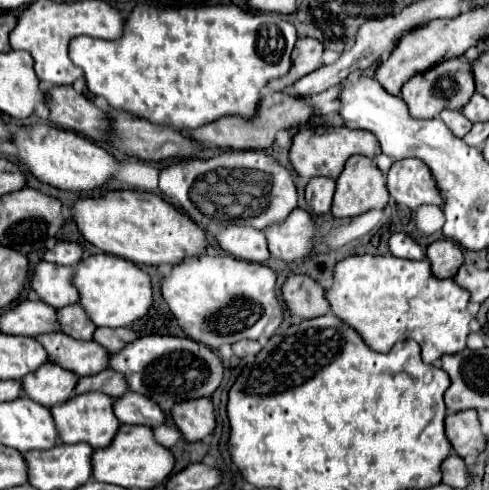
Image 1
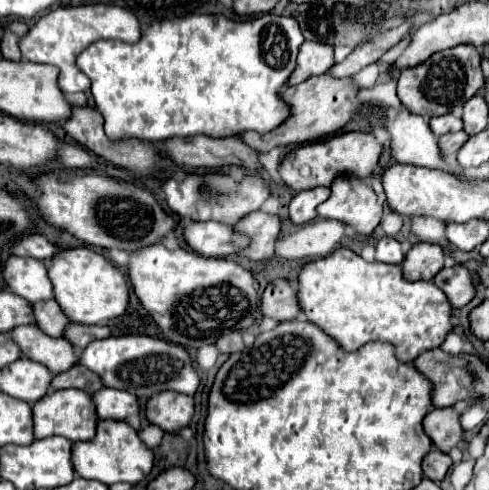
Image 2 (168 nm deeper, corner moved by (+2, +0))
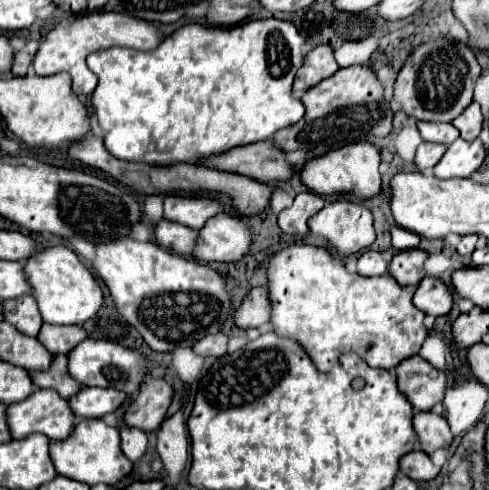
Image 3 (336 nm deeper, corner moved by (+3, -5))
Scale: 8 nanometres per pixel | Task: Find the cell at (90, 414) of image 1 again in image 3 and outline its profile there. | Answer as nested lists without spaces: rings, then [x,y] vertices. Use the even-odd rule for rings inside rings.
[[[37,388],[33,394],[29,394],[25,400],[13,402],[7,406],[5,410],[5,422],[9,428],[11,438],[25,438],[33,432],[45,434],[51,440],[63,440],[71,434],[73,430],[73,412],[69,410],[67,400],[63,400],[55,390],[47,390],[47,388]]]

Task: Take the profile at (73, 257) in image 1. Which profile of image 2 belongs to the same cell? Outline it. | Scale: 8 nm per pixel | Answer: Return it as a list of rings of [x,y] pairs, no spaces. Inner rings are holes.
[[[28,235],[22,241],[18,241],[18,245],[14,245],[12,251],[14,255],[20,255],[20,257],[34,257],[40,261],[50,261],[58,249],[44,235]]]

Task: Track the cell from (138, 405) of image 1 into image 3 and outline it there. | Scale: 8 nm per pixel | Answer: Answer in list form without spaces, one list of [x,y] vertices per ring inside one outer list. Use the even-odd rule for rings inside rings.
[[[83,386],[71,398],[67,398],[69,408],[77,420],[101,418],[109,412],[115,412],[123,404],[123,400],[125,400],[125,394],[121,390],[87,388],[87,386]]]

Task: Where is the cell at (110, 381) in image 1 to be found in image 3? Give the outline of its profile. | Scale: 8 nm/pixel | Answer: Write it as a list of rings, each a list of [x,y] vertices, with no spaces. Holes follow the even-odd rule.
[[[55,354],[53,362],[49,364],[47,370],[29,372],[33,378],[33,384],[37,388],[53,388],[59,392],[61,398],[69,398],[75,390],[81,390],[81,384],[73,382],[73,378],[69,378],[69,372],[65,368],[65,358],[67,356]]]

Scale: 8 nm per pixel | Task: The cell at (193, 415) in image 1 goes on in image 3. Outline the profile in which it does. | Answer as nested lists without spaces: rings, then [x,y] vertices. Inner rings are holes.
[[[149,374],[141,384],[139,394],[129,404],[123,422],[127,426],[135,426],[145,432],[157,430],[159,424],[165,420],[165,412],[171,404],[171,396],[173,396],[173,388],[163,378],[155,378]]]

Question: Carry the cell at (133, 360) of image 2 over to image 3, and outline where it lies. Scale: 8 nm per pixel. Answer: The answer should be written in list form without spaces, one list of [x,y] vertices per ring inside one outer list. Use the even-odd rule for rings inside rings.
[[[87,338],[79,342],[69,354],[67,354],[67,370],[71,378],[75,378],[83,386],[101,386],[101,388],[115,388],[125,392],[127,396],[137,394],[143,378],[151,372],[145,366],[145,360],[137,350],[123,348],[109,340],[93,340]]]

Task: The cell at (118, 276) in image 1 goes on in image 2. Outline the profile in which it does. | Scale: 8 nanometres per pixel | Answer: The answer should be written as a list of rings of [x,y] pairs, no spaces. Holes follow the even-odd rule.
[[[76,247],[68,251],[60,251],[52,261],[46,263],[50,281],[54,285],[54,295],[58,305],[62,305],[64,313],[82,325],[100,325],[108,319],[120,317],[130,303],[130,283],[128,277],[114,267],[104,255],[88,249]]]

